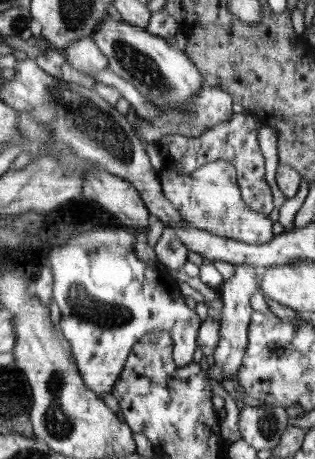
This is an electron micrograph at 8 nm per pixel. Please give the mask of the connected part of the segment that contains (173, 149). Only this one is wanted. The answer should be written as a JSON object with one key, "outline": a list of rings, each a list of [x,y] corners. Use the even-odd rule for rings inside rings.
{"outline":[[[247,112],[233,113],[223,123],[206,129],[198,137],[186,137],[178,134],[164,134],[155,142],[163,160],[161,170],[172,170],[188,174],[206,162],[226,160],[237,170],[237,181],[240,185],[242,200],[253,212],[269,217],[273,211],[272,190],[266,182],[265,158],[258,146],[258,127],[261,121]]]}

